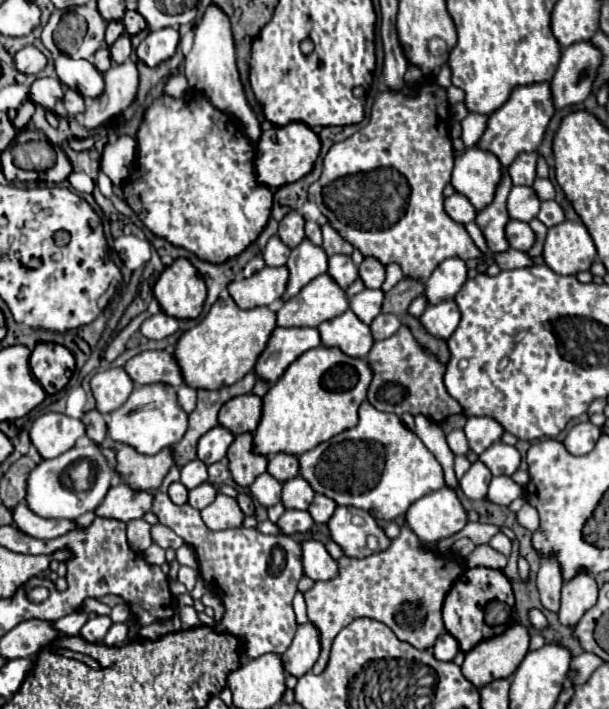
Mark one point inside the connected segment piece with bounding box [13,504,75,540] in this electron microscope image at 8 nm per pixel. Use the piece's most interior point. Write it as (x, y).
(28, 522)

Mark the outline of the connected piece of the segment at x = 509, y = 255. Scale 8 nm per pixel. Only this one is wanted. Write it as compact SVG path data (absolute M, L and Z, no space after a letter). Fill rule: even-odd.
M507 250L499 256L495 256L495 262L501 266L501 270L511 270L511 268L529 268L533 266L535 262L525 254L525 252L519 252L519 250Z

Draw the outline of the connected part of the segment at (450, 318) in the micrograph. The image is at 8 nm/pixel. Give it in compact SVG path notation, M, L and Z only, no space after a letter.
M443 300L439 304L427 306L427 312L423 312L421 316L425 330L443 340L447 340L455 332L455 328L459 326L459 320L461 320L461 312L455 300Z

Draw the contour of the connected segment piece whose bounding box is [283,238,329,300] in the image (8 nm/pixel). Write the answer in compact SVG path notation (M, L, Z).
M305 238L299 246L291 250L287 268L291 272L291 284L287 284L287 292L283 300L295 296L305 284L313 278L327 272L327 252L321 246L315 246L309 238Z

